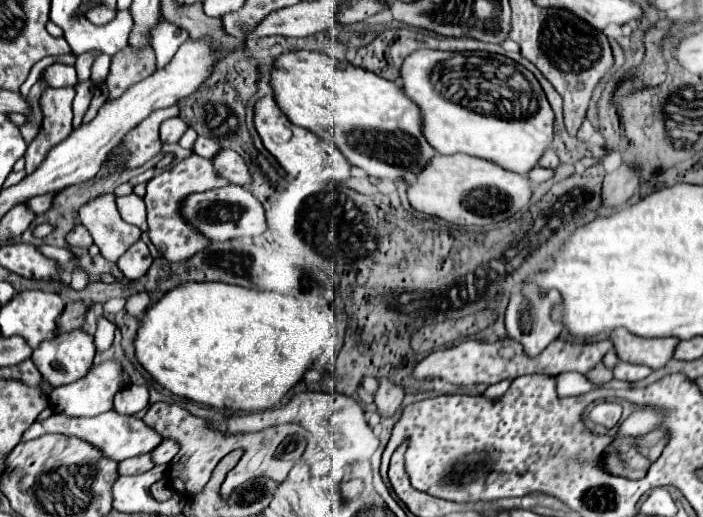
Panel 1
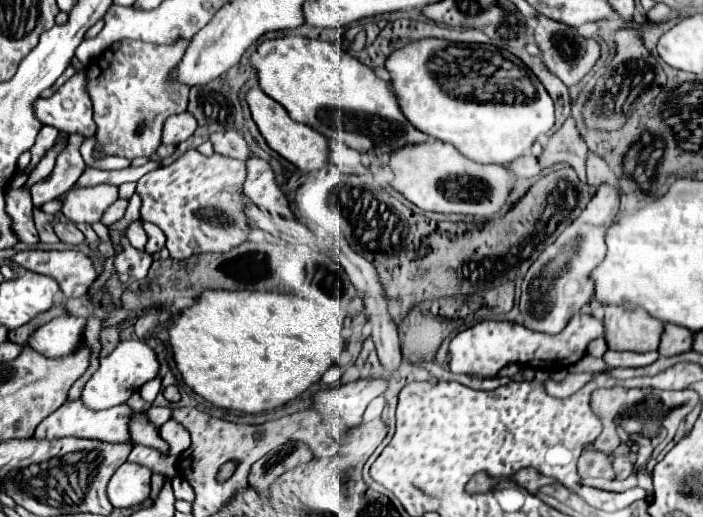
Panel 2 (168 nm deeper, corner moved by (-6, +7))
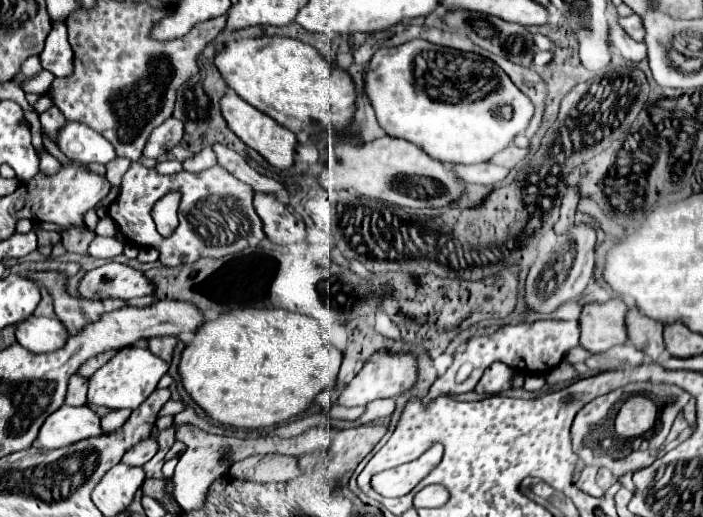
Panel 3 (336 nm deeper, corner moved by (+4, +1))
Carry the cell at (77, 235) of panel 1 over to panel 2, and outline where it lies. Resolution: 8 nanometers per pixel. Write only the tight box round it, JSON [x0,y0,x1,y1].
[54,223,84,245]

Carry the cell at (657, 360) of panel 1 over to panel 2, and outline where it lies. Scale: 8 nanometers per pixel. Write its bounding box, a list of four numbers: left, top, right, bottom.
[604,307,662,351]

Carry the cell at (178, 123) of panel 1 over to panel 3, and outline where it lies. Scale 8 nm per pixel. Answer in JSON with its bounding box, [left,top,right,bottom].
[142,117,184,159]

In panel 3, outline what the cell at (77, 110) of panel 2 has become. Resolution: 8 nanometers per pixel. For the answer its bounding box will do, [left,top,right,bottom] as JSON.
[58,121,116,163]

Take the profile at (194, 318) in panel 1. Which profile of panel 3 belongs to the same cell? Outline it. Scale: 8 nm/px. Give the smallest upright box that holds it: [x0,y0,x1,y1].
[180,309,342,429]

